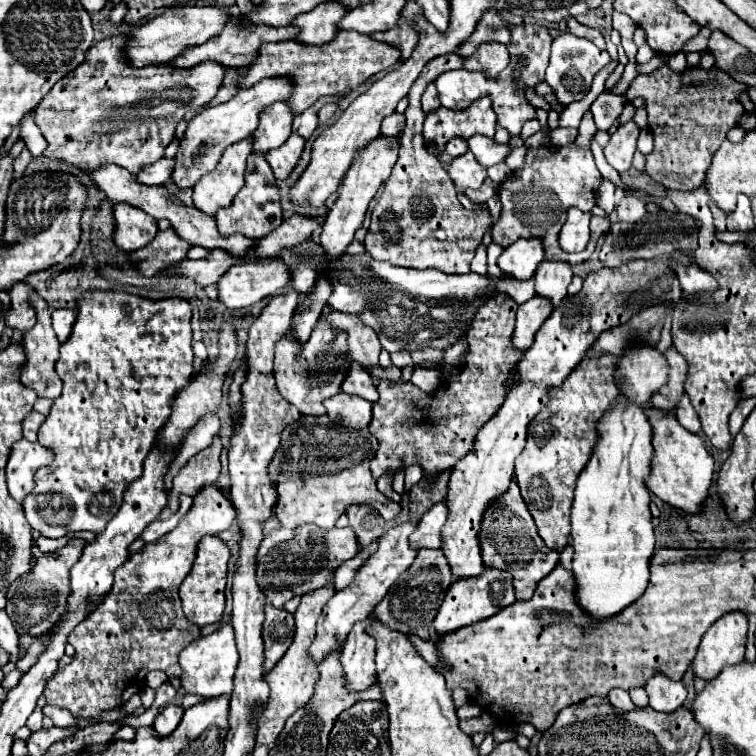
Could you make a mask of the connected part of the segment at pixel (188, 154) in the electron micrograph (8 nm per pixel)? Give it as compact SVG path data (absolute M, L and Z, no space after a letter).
M269 77L269 79L255 83L249 89L241 89L233 99L229 99L221 105L203 109L199 115L195 115L189 121L189 127L181 139L181 147L175 155L177 163L175 163L175 171L173 171L171 179L179 187L193 187L203 175L211 173L217 167L225 147L229 147L241 139L247 139L257 129L259 115L263 113L263 109L267 109L269 105L273 105L277 101L285 101L287 97L291 97L293 89L295 89L295 83L291 83L291 79Z

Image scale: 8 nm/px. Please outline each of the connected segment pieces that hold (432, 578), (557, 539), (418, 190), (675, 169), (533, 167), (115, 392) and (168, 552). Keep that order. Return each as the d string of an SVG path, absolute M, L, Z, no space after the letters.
M421 549L417 559L413 561L411 569L407 571L407 577L403 579L403 583L395 583L387 597L383 597L383 601L375 607L375 615L379 617L379 621L383 621L383 625L387 625L393 631L399 633L417 633L423 639L431 639L433 637L433 619L435 613L439 611L439 605L445 597L445 591L449 589L449 585L453 583L453 575L451 575L451 567L447 565L447 559L443 555L441 549Z
M583 359L559 387L549 389L549 403L531 421L527 429L527 445L519 455L519 461L515 461L515 479L523 501L549 549L563 549L569 543L569 511L575 479L587 465L595 445L595 421L615 399L615 379L611 377L615 363L597 361L599 359Z
M447 53L447 55L439 55L439 57L431 59L423 67L423 71L417 77L417 81L413 83L413 87L409 89L409 95L407 95L409 107L405 111L407 127L405 127L403 135L399 137L399 159L393 167L391 177L383 183L383 191L371 213L371 225L369 225L365 243L363 243L367 253L377 261L387 261L391 265L411 267L411 269L439 269L443 273L469 273L469 263L475 255L475 249L491 225L489 209L465 209L459 203L449 173L439 163L439 159L435 155L429 155L427 149L423 147L425 113L421 109L421 95L429 81L435 81L441 73L445 73L449 69L463 69L463 57L459 57L457 53Z
M661 67L649 75L637 75L627 89L627 97L643 97L647 103L649 127L655 137L655 149L647 155L647 175L667 189L691 191L699 187L705 181L711 155L745 113L737 101L741 91L747 91L747 85L733 81L717 67L709 71L685 69L683 73Z
M547 145L539 149L529 149L525 157L525 167L519 173L511 175L507 181L503 181L499 187L499 199L503 209L497 227L492 229L493 241L501 247L507 247L521 237L539 237L543 241L547 257L563 257L559 255L561 251L557 245L557 233L565 221L565 211L569 207L579 207L581 211L589 213L595 205L601 179L603 177L589 149L579 149L575 145Z
M93 289L93 291L85 291L79 299L77 299L77 321L73 325L73 331L69 335L69 339L61 345L59 349L59 359L55 363L55 371L63 381L63 393L61 397L57 397L53 401L53 407L47 415L47 419L43 421L43 425L39 427L39 443L47 449L53 451L55 459L51 465L41 467L37 471L37 483L35 489L25 497L23 507L25 507L25 517L29 521L29 525L39 531L45 537L63 537L67 533L77 533L77 531L93 531L93 533L101 533L107 525L107 521L111 521L115 517L115 513L119 511L121 503L123 503L123 493L127 491L127 487L141 477L143 473L143 461L149 455L153 441L155 441L155 433L163 427L163 423L167 421L171 409L169 403L173 399L173 393L177 393L183 385L187 385L189 377L193 375L193 350L192 350L192 308L189 301L179 299L179 297L169 297L169 299L145 299L145 297L135 297L131 293L125 291L101 291L101 289Z
M217 483L205 485L193 497L189 513L173 531L131 555L115 571L115 583L109 595L71 631L67 641L75 647L75 657L49 679L43 693L47 703L67 709L77 719L99 717L101 711L123 705L133 695L133 683L143 685L139 681L145 679L145 673L159 669L169 677L179 677L179 651L201 637L199 627L189 623L181 611L179 585L191 571L197 541L229 529L235 517L237 511L229 495Z

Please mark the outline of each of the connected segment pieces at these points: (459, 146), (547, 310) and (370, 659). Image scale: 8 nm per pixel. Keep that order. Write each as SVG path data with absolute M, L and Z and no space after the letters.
M451 137L445 145L445 153L449 153L451 157L461 157L467 151L467 141L461 137Z
M533 297L527 303L519 305L517 309L517 325L515 325L515 333L513 333L513 347L517 351L527 351L531 347L531 341L537 333L537 329L543 325L543 321L551 315L551 305L547 305L547 301L543 301L541 297Z
M375 615L353 625L351 633L341 651L341 663L349 681L351 691L363 691L373 685L375 677L375 641L367 633L367 627L373 623Z

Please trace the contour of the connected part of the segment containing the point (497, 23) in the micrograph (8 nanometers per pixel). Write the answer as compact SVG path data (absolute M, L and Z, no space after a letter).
M485 11L483 13L483 17L477 21L479 25L475 27L475 31L473 31L473 35L469 37L469 41L465 43L465 45L461 45L459 49L457 49L457 53L459 55L471 55L479 45L483 45L483 43L489 43L489 41L501 41L501 43L509 43L507 41L507 35L509 35L509 23L501 17L501 13L499 11Z

